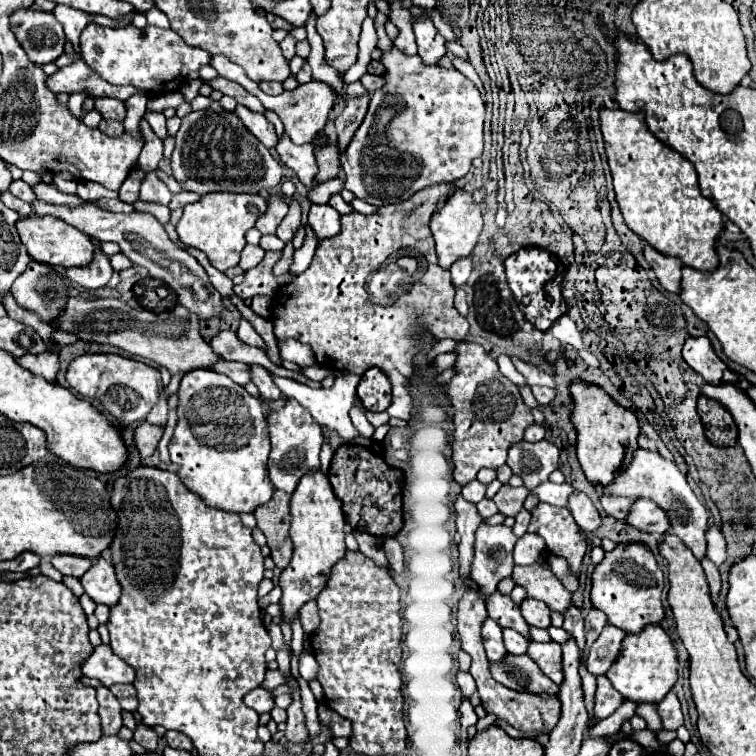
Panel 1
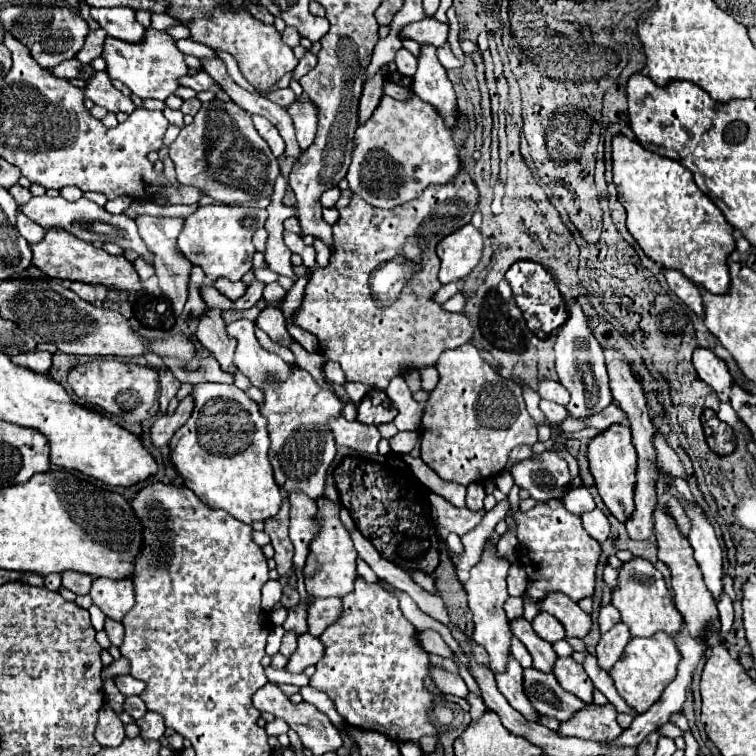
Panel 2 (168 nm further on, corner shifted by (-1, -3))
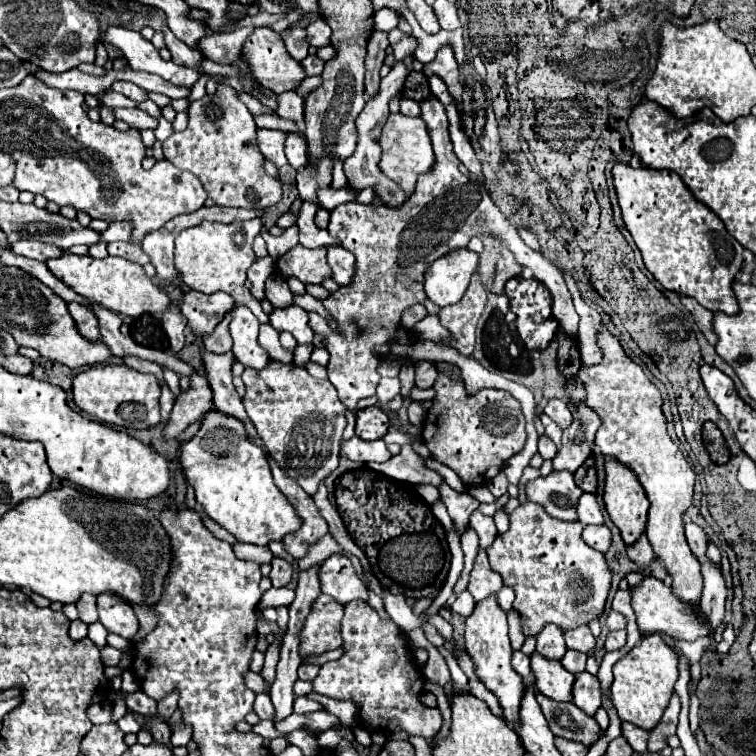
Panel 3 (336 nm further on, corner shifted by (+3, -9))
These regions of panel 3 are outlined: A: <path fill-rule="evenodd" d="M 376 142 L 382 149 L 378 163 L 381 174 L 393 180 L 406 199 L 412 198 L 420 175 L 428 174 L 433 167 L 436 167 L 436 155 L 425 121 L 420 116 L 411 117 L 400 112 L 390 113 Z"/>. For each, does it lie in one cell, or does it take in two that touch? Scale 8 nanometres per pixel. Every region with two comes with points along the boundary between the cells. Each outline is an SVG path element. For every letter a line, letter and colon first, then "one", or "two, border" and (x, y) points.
A: one

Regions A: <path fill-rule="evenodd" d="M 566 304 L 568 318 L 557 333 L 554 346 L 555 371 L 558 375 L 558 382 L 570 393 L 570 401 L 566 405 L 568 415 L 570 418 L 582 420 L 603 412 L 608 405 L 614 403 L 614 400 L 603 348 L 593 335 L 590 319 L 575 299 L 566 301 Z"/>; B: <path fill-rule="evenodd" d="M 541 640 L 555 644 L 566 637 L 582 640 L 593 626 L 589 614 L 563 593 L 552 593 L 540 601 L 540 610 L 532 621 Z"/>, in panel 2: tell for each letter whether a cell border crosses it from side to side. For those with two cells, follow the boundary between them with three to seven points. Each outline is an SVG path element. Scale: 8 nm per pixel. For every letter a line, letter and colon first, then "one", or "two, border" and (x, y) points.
A: one
B: two, border (540, 610), (549, 612), (561, 624), (566, 636)

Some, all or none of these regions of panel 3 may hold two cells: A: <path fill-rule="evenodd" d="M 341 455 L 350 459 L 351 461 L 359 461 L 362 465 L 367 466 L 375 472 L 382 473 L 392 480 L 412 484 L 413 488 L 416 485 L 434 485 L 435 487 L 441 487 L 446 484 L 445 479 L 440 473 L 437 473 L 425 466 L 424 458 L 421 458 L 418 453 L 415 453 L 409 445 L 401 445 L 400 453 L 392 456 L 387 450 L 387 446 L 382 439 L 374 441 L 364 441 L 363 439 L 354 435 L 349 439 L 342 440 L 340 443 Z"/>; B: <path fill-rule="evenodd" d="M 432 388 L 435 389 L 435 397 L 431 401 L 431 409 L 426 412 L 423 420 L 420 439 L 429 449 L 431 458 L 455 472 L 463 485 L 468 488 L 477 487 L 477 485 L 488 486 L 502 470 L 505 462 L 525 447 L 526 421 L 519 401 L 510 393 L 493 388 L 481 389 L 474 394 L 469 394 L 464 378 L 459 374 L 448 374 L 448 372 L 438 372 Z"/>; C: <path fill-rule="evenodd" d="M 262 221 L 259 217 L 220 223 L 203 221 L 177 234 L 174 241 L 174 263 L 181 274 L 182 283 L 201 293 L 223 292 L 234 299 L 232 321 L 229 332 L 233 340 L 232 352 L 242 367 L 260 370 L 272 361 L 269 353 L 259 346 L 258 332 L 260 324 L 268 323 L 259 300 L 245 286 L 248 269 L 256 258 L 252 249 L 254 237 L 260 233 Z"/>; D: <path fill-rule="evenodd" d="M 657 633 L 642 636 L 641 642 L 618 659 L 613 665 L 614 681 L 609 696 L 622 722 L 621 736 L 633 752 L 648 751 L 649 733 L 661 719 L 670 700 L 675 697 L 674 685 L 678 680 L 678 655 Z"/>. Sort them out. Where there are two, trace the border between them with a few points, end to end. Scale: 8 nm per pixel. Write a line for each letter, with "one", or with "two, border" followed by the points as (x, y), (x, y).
A: two, border (392, 456), (383, 462), (370, 461), (365, 465)
B: one
C: two, border (235, 306), (246, 306), (260, 323)
D: two, border (622, 722), (628, 720), (647, 732)

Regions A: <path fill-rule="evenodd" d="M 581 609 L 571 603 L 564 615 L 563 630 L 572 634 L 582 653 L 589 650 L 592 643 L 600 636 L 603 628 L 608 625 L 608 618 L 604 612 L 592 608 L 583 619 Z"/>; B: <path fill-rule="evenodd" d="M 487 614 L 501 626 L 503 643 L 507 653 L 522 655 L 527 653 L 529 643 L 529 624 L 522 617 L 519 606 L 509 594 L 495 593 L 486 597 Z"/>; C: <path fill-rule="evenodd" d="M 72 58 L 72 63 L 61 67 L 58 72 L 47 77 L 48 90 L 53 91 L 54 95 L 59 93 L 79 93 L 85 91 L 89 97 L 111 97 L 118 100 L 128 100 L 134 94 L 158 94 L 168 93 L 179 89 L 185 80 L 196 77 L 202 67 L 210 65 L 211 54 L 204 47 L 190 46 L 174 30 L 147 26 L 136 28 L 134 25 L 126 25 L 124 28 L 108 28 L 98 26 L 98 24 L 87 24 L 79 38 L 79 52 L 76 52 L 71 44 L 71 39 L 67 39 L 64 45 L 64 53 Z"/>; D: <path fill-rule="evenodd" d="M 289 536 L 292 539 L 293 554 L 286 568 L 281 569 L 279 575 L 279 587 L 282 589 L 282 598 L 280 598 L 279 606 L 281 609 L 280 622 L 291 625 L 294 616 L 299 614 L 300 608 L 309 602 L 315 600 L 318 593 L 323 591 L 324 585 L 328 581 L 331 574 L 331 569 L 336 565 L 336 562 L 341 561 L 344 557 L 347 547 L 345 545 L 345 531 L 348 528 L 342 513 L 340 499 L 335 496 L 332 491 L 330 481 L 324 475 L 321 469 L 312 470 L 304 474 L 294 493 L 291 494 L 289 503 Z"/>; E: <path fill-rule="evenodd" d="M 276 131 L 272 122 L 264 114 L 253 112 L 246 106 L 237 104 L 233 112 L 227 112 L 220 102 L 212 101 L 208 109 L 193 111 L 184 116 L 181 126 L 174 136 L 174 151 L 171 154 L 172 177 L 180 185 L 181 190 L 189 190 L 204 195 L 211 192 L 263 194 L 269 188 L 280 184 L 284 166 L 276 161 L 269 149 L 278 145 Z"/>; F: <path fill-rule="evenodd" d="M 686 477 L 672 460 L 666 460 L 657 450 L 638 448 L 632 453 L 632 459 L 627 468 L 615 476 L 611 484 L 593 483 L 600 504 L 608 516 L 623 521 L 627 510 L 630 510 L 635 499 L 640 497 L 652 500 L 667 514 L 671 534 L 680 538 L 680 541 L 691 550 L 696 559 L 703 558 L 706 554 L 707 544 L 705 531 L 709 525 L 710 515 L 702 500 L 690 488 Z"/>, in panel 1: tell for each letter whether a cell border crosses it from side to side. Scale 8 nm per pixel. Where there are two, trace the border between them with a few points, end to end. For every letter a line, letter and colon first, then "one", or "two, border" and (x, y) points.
A: two, border (583, 619), (584, 647), (586, 649)
B: two, border (502, 628), (509, 627), (515, 629), (528, 639)
C: two, border (79, 52), (83, 61), (109, 83), (113, 85), (131, 84), (145, 91)
D: one
E: two, border (234, 111), (243, 125), (269, 148)
F: two, border (601, 497), (603, 495), (612, 495), (634, 499)

